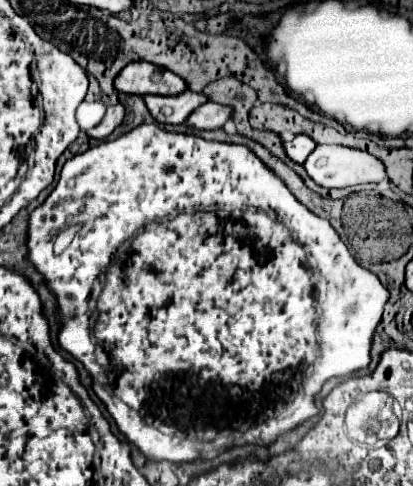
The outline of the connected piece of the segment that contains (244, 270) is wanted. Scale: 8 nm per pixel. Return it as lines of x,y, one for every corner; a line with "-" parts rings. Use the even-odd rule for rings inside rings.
141,124
141,126
133,128
131,132
119,136
117,140
93,146
87,152
77,154
65,162
57,188
49,194
49,198
39,208
35,208
31,212
29,244
27,246
29,246
31,262
35,264
37,271
45,276
49,288
55,292
57,302
61,306
61,320
63,320
63,330
59,332
61,348
67,350
73,358
81,360
83,366
91,372
95,394
105,402
105,406
107,406
109,414
113,416
113,420
117,422
117,428
120,432
129,442
139,446
139,450
149,460
191,462
197,458
215,458
223,450
237,446
237,444
271,444
285,430
295,428
299,422
317,414
314,397
320,392
325,382
333,377
347,376
351,372
357,372
357,370
363,370
369,366
371,338
373,338
375,326
379,324
379,318
383,314
383,306
389,298
389,292
373,272
361,268
355,262
355,258
349,254
347,246
341,242
341,238
335,230
315,230
315,226
331,226
331,224
327,220
311,214
299,200
295,200
293,194
289,192
289,188
275,174
271,174
271,170
267,170
267,166
263,166
261,160
247,146
225,144
225,142
207,142
207,140
203,140
199,136
191,136
191,134
165,132
157,124
-
83,204
89,204
89,210
83,210
-
63,224
65,226
79,224
81,228
75,234
73,242
61,254
55,254
53,244
55,244
55,238
57,238
-
145,226
147,226
147,234
141,234
135,238
135,250
133,250
131,260
121,266
117,266
117,264
111,266
119,246
125,240
136,236
-
109,266
111,266
111,274
107,276
105,298
101,298
103,310
99,312
99,318
95,320
95,326
93,326
95,336
99,338
99,350
95,350
97,338
93,338
93,330
91,330
91,322
89,322
89,318
93,314
89,300
97,288
99,276
107,274
-
97,362
101,366
109,364
111,382

